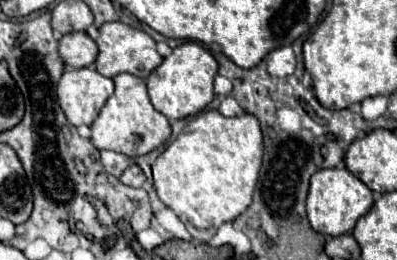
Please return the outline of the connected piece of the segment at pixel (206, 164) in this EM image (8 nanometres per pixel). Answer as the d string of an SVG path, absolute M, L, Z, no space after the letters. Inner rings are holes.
M215 109L205 110L189 119L179 137L155 159L152 164L155 191L183 221L191 237L199 243L207 243L223 223L247 214L259 177L261 157L263 137L259 121L253 115L223 117Z

